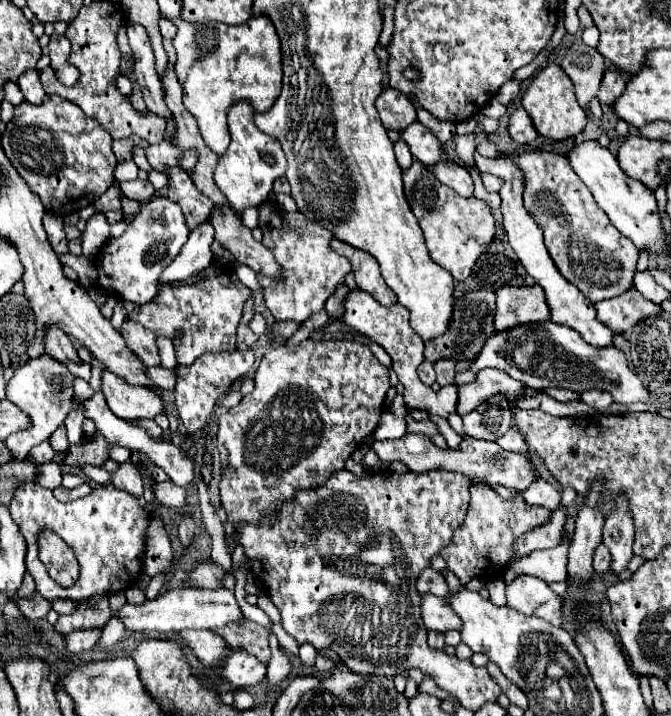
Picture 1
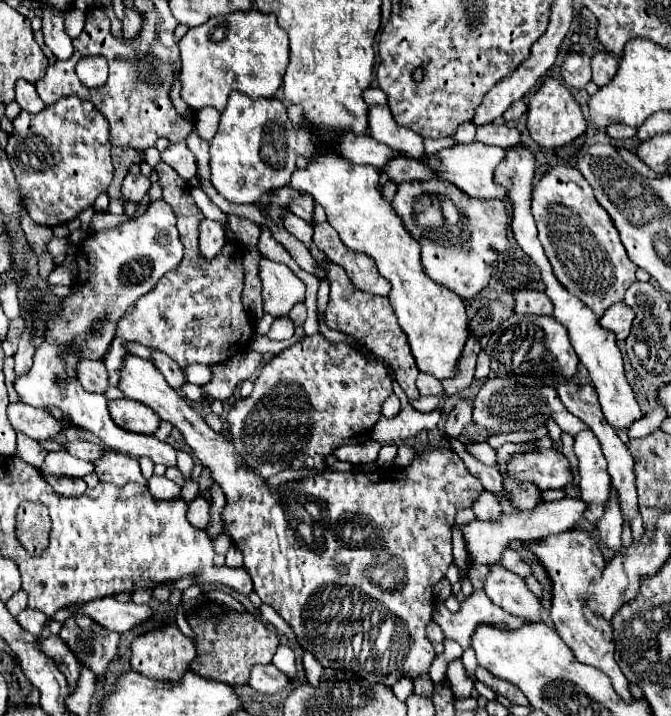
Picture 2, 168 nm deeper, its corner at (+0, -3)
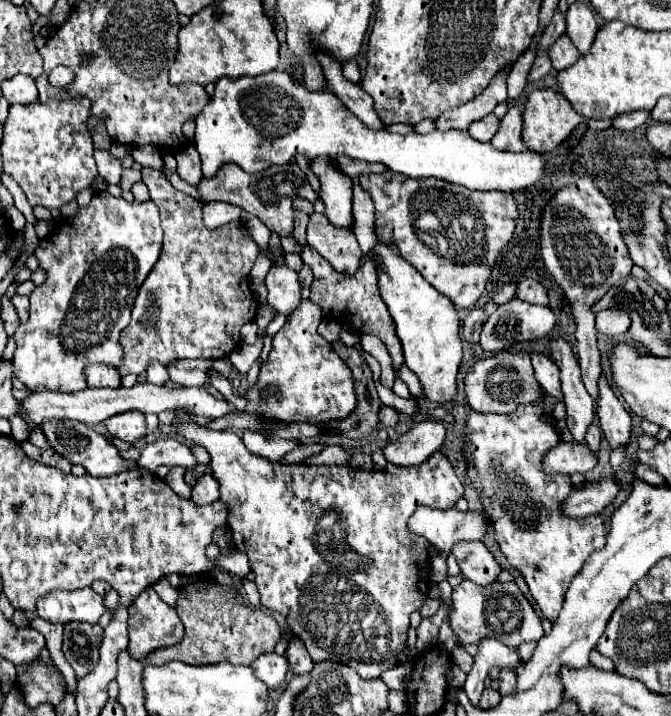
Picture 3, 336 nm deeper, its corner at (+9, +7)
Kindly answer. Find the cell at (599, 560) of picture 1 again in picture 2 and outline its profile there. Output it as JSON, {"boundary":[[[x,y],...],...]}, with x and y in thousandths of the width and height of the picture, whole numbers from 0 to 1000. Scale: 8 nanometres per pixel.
{"boundary":[[[911,676],[908,696],[902,701],[902,718],[890,726],[890,740],[899,760],[914,771],[925,765],[925,735],[928,735],[928,726],[925,726],[925,712],[920,701],[920,684],[914,684],[914,676]]]}

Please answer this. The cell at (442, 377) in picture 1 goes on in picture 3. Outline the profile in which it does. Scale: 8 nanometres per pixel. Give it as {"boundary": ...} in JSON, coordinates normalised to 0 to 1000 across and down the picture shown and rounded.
{"boundary":[[[709,430],[709,433],[700,433],[700,439],[694,441],[692,447],[692,455],[689,455],[689,472],[700,480],[709,480],[712,478],[712,469],[715,469],[715,458],[721,453],[727,441],[721,439],[721,433]]]}

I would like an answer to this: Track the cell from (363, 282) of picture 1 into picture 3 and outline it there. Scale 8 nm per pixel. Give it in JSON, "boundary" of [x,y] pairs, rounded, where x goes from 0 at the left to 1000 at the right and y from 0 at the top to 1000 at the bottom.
{"boundary":[[[465,299],[459,310],[456,338],[480,355],[504,380],[528,383],[542,360],[525,321],[495,318],[483,299]]]}

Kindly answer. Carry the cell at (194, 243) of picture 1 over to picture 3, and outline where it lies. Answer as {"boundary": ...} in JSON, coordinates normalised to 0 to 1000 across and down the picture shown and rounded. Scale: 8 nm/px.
{"boundary":[[[307,282],[301,288],[301,310],[310,321],[322,321],[325,316],[334,316],[346,307],[358,304],[358,291],[334,282]]]}

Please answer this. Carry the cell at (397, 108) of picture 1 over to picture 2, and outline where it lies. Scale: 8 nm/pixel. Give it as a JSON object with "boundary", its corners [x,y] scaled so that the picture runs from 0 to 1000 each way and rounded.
{"boundary":[[[550,120],[547,126],[544,126],[544,131],[541,131],[541,137],[547,140],[547,145],[553,145],[553,148],[574,148],[574,128],[568,126],[568,123],[556,123],[556,120]]]}

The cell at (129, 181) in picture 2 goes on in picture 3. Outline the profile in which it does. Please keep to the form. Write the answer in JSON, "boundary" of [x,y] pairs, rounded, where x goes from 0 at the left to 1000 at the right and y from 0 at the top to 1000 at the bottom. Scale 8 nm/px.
{"boundary":[[[143,209],[143,212],[140,212],[140,221],[143,221],[143,229],[146,229],[149,246],[152,246],[161,257],[179,257],[182,226],[173,223],[164,212],[155,212],[155,209]]]}

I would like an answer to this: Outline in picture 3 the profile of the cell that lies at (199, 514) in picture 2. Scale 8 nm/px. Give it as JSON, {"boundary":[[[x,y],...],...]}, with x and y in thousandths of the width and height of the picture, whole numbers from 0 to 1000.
{"boundary":[[[304,662],[292,670],[292,676],[286,679],[286,696],[289,704],[313,704],[325,698],[325,676],[316,668],[316,662]]]}

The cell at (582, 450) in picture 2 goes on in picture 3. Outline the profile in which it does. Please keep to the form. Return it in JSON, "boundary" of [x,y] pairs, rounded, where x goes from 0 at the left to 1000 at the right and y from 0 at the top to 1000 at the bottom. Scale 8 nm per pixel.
{"boundary":[[[841,472],[820,475],[823,497],[835,514],[841,564],[844,564],[844,595],[861,620],[873,620],[873,603],[885,589],[885,559],[873,547],[864,531],[864,514],[849,480]]]}

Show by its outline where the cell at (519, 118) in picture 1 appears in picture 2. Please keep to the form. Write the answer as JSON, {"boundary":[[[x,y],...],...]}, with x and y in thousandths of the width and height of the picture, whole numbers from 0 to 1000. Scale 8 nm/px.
{"boundary":[[[723,173],[711,179],[711,196],[726,204],[741,204],[744,207],[762,207],[776,198],[773,182],[759,179],[759,176],[741,176],[741,173]]]}

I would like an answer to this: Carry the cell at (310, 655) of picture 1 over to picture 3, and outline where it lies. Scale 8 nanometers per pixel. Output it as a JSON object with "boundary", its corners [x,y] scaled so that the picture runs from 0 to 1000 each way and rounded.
{"boundary":[[[364,810],[364,813],[361,813],[361,821],[364,821],[364,827],[367,827],[367,835],[370,835],[370,841],[373,841],[376,846],[387,844],[387,830],[385,830],[385,821],[382,821],[382,816],[379,816],[379,813],[373,813],[373,810]]]}

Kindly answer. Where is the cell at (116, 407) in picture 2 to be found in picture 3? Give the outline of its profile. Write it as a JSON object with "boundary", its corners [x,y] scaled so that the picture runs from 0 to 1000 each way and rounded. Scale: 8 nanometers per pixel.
{"boundary":[[[185,575],[179,581],[161,584],[155,592],[164,609],[188,617],[203,617],[218,609],[218,584],[212,575]]]}

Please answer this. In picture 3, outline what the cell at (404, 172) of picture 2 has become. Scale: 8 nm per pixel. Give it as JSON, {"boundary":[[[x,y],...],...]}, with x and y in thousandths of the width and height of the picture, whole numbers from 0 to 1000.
{"boundary":[[[498,218],[498,226],[522,249],[537,246],[537,243],[569,243],[569,240],[578,237],[572,229],[548,229],[542,223],[525,223],[519,218]]]}

